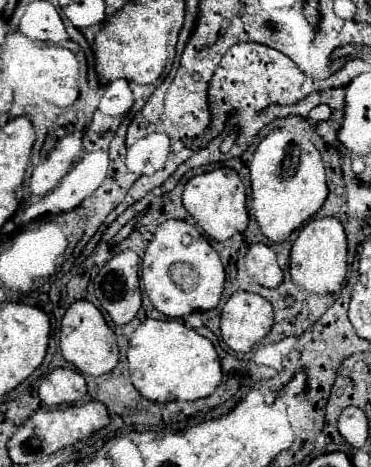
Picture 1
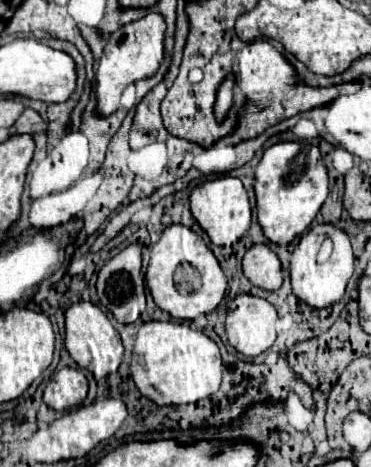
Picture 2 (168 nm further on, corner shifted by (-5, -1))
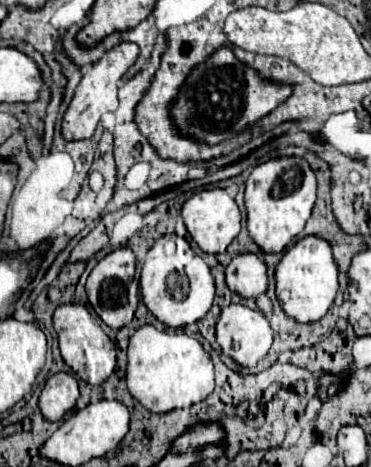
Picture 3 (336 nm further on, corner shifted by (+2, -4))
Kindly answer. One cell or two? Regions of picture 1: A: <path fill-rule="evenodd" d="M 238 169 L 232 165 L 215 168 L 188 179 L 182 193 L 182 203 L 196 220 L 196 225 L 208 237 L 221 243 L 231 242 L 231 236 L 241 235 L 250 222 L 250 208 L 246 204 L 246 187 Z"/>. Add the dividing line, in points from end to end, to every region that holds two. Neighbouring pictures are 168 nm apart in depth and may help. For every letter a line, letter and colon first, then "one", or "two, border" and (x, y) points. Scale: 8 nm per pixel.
A: one

